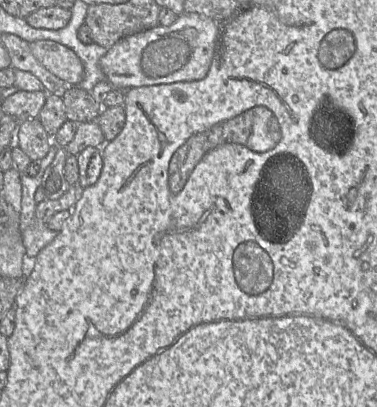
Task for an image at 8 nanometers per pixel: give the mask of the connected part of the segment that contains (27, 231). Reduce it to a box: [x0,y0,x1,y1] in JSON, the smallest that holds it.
[20,144,59,269]

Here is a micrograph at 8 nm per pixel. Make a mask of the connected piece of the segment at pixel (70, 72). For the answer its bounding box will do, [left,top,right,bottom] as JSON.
[30,40,84,86]

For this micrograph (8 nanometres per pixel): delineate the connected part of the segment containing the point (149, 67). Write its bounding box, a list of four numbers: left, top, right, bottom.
[92,13,220,105]

